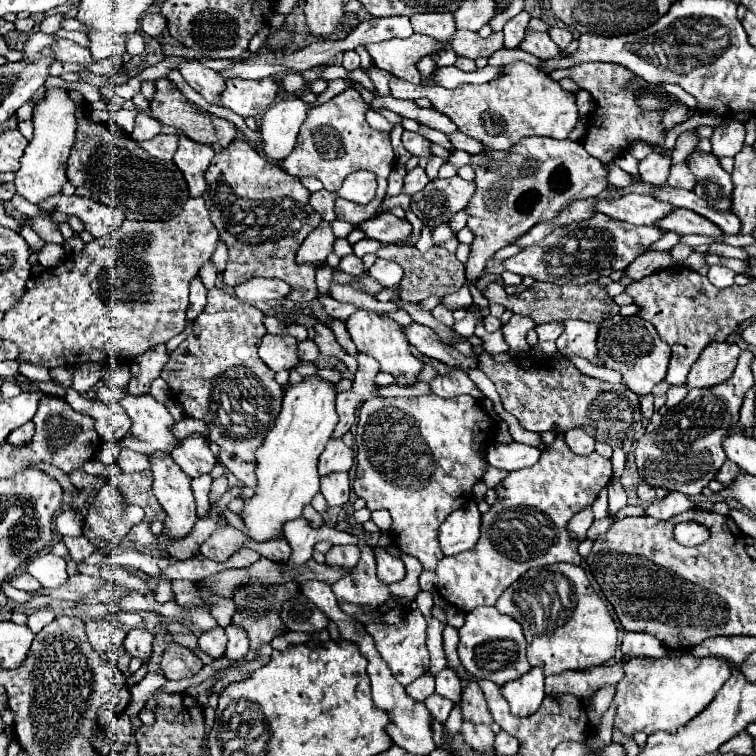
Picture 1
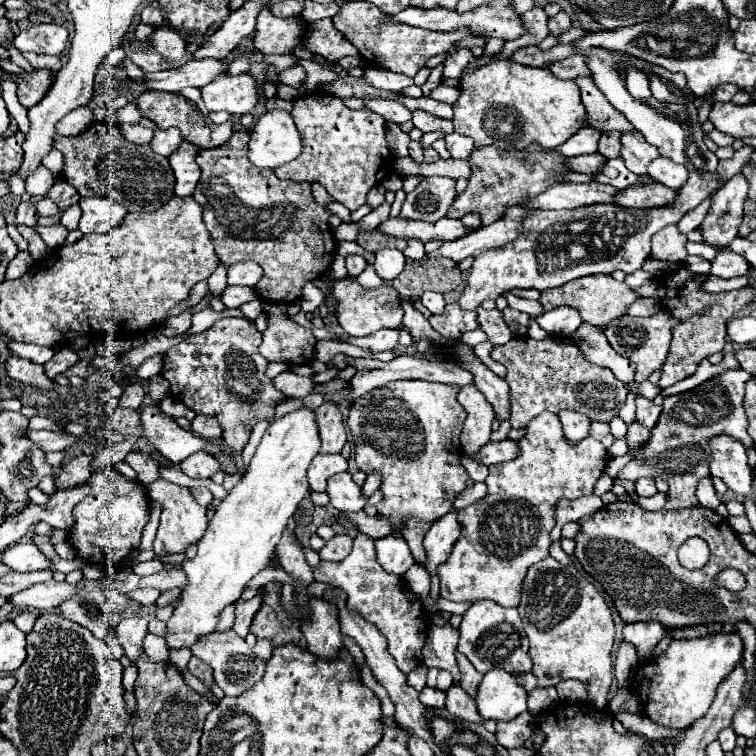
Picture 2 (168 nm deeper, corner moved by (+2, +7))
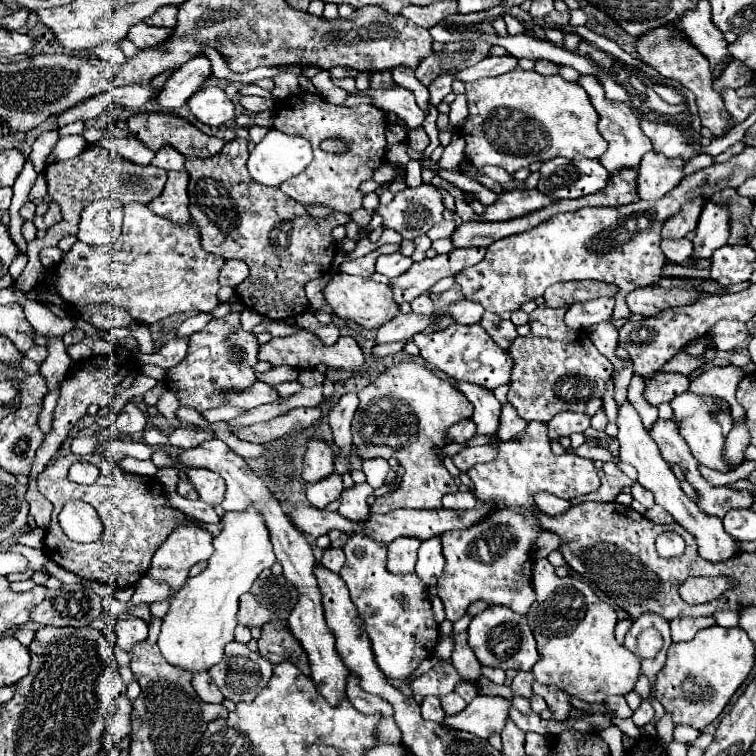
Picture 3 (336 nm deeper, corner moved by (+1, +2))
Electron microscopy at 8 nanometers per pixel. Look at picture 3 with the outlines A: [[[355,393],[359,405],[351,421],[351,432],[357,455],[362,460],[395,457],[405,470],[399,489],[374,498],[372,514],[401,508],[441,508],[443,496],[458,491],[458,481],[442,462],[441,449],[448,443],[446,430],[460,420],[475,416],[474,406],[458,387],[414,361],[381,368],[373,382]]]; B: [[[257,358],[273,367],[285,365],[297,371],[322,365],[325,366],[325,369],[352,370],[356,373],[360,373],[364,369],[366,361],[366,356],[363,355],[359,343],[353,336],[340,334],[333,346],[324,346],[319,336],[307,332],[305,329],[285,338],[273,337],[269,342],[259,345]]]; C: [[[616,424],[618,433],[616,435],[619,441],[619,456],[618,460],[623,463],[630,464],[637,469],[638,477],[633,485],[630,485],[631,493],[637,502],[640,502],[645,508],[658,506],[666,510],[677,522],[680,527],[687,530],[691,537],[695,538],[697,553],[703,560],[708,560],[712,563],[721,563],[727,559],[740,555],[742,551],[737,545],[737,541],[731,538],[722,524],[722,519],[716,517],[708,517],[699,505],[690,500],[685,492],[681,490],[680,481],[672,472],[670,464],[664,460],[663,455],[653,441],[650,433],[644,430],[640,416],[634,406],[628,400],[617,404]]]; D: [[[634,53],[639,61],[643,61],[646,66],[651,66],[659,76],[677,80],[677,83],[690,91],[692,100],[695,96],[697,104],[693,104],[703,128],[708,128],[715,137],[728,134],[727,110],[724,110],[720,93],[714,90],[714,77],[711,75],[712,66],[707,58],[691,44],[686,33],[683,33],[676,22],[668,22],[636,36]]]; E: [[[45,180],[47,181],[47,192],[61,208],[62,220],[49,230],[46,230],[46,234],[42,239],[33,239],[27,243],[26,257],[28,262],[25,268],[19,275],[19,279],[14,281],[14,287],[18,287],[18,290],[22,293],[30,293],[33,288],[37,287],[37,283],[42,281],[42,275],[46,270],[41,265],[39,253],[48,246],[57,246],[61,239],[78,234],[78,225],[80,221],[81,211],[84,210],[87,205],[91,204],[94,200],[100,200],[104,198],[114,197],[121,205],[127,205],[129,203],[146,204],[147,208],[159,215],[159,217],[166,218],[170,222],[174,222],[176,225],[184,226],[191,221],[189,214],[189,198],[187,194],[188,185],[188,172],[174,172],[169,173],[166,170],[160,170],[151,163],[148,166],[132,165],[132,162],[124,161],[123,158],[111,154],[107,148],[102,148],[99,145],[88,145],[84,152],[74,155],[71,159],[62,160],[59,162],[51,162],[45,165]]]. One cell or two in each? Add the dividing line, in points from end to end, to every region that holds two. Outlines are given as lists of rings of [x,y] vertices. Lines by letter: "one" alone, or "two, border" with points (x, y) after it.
A: one
B: one
C: two, border (635, 481), (651, 493), (655, 505)
D: one
E: two, border (167, 172), (160, 193), (145, 203)

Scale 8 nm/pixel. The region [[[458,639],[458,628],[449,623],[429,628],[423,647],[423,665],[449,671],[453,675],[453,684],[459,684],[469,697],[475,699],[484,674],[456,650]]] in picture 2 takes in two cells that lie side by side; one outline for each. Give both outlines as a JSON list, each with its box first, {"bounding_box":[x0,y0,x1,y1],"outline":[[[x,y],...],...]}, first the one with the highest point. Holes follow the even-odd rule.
[{"bounding_box":[423,623,461,684],"outline":[[[449,623],[434,626],[429,628],[423,647],[423,665],[449,671],[453,675],[453,684],[459,684],[461,679],[455,656],[458,639],[458,628],[452,627]]]},{"bounding_box":[455,650,484,699],"outline":[[[456,650],[455,656],[461,675],[459,686],[461,689],[465,690],[469,697],[475,699],[478,693],[478,686],[480,686],[484,674],[479,673],[474,665],[471,665],[471,662],[467,660],[467,657],[463,656],[459,651]]]}]

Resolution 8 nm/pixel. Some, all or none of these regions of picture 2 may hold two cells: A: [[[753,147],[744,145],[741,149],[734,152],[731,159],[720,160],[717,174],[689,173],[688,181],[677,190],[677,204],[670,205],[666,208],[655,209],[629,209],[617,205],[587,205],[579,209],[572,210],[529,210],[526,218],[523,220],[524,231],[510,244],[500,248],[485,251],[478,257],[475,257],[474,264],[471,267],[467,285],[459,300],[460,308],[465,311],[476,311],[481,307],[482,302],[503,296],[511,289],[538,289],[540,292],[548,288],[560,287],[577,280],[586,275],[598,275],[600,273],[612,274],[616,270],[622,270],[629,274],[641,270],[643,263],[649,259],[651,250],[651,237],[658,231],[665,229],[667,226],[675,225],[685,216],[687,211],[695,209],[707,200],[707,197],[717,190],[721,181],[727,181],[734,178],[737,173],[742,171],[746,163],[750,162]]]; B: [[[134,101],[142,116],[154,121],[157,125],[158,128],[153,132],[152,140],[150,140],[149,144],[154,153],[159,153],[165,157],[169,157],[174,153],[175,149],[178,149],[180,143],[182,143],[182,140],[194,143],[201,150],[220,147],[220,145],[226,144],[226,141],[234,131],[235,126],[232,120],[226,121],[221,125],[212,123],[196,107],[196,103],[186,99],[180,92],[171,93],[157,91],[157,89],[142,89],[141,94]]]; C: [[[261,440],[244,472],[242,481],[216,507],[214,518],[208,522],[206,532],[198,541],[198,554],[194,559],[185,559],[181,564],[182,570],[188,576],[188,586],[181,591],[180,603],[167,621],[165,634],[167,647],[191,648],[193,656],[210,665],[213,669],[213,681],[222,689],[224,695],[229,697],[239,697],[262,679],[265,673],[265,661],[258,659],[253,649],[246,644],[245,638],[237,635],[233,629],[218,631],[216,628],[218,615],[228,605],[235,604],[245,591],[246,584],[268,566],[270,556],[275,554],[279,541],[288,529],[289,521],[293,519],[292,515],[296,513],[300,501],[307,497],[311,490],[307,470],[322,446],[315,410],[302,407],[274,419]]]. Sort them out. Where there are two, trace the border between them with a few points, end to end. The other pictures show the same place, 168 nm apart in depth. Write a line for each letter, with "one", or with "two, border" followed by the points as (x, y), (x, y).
A: one
B: two, border (158, 128), (176, 127), (181, 132), (183, 139)
C: two, border (217, 630), (202, 635), (191, 647)

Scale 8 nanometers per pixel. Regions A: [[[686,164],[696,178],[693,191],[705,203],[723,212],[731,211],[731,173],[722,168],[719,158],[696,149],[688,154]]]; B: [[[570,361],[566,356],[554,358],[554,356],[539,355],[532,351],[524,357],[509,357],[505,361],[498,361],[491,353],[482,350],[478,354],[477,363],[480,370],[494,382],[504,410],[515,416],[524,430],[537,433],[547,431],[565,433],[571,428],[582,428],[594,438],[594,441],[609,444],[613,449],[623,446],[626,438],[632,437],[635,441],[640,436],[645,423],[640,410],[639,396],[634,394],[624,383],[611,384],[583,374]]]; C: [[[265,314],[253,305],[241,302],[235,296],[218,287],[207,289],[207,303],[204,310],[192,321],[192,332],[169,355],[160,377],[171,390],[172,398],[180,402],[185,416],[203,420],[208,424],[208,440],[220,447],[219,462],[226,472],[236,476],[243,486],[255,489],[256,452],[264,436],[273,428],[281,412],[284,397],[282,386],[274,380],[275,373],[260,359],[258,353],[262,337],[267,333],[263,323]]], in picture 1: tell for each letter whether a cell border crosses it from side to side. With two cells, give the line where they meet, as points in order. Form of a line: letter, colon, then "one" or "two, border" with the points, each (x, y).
A: one
B: one
C: one

